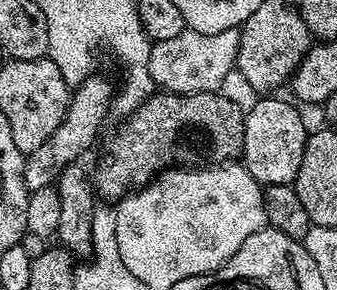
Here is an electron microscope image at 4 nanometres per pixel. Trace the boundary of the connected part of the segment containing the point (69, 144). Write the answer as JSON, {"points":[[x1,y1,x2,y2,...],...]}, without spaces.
{"points":[[89,75,84,78,83,81,79,82,75,86,74,92,71,94,70,100,68,102,68,114,62,119,62,123,58,127,58,131,54,131,54,135,50,135,50,139,46,143,42,143,42,147,34,147,34,151,30,154,27,154,24,159,24,186,26,186,30,191,42,189,48,187,56,178,59,178,61,171,63,171,67,165,79,162,81,160,80,156,83,155,84,152,87,151,88,148,91,147,92,144,96,141,96,132,100,129,100,124,104,121,104,116,107,115,108,109,110,113,110,106,114,101,114,85,112,89,112,85,108,81,103,81,100,77,95,77,95,75]]}

